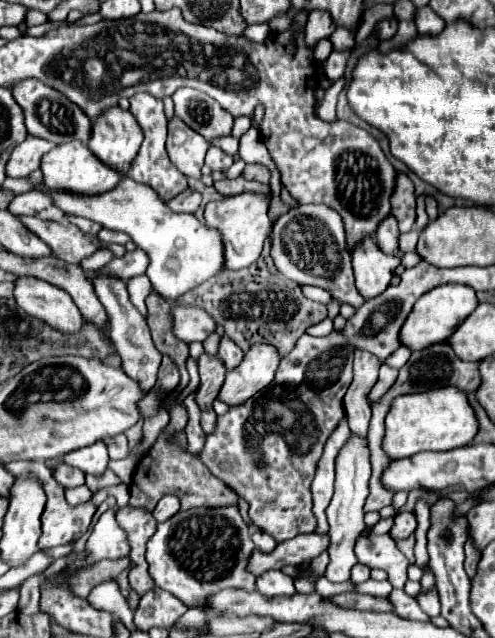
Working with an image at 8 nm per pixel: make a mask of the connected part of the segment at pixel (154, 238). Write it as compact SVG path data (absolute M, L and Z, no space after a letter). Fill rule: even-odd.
M122 177L122 181L114 189L104 191L102 195L70 195L70 191L54 191L42 181L34 185L34 189L50 195L50 199L54 199L54 203L66 215L86 217L106 229L128 233L132 241L150 257L146 275L152 283L152 291L170 303L222 271L220 233L200 223L192 213L176 213L168 209L158 193L150 189L150 185Z

